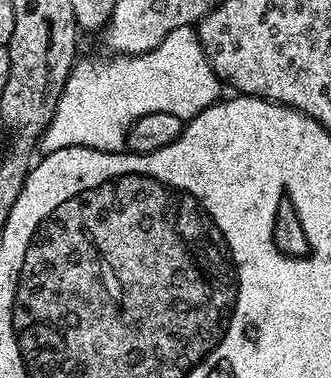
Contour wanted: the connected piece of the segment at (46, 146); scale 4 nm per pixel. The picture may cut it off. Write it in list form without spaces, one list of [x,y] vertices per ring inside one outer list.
[[[194,27],[172,31],[157,47],[147,53],[118,55],[110,60],[114,61],[108,62],[107,65],[94,66],[79,62],[71,68],[70,77],[62,89],[56,111],[40,138],[40,149],[43,154],[72,147],[117,153],[126,149],[126,133],[136,119],[156,111],[168,111],[177,117],[189,119],[200,115],[210,105],[218,104],[224,93],[224,86],[212,71],[200,47],[198,30]]]

